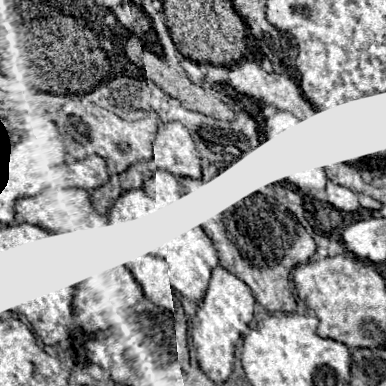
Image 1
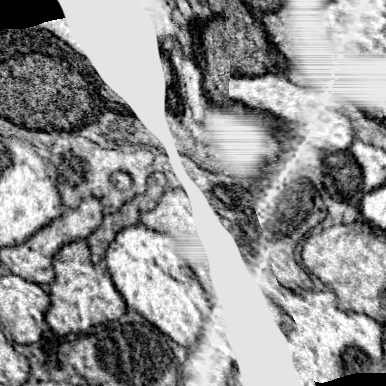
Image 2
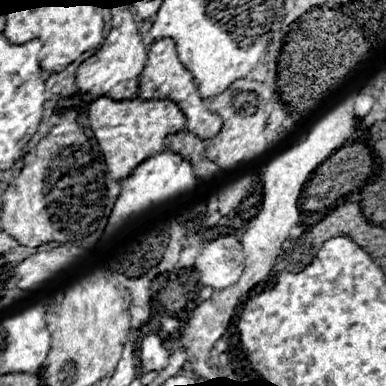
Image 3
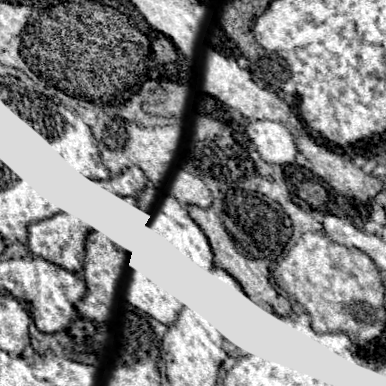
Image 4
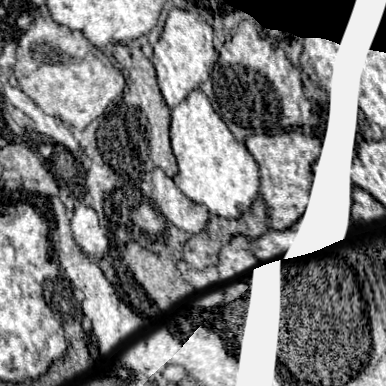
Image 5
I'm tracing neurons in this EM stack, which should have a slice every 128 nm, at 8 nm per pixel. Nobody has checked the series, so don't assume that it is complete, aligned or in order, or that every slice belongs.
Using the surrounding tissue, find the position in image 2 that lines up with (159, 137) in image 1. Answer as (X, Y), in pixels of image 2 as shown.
(163, 198)

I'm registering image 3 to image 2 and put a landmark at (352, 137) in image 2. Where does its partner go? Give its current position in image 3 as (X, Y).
(210, 294)

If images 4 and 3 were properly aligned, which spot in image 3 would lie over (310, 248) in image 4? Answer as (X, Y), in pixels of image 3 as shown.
(117, 292)

